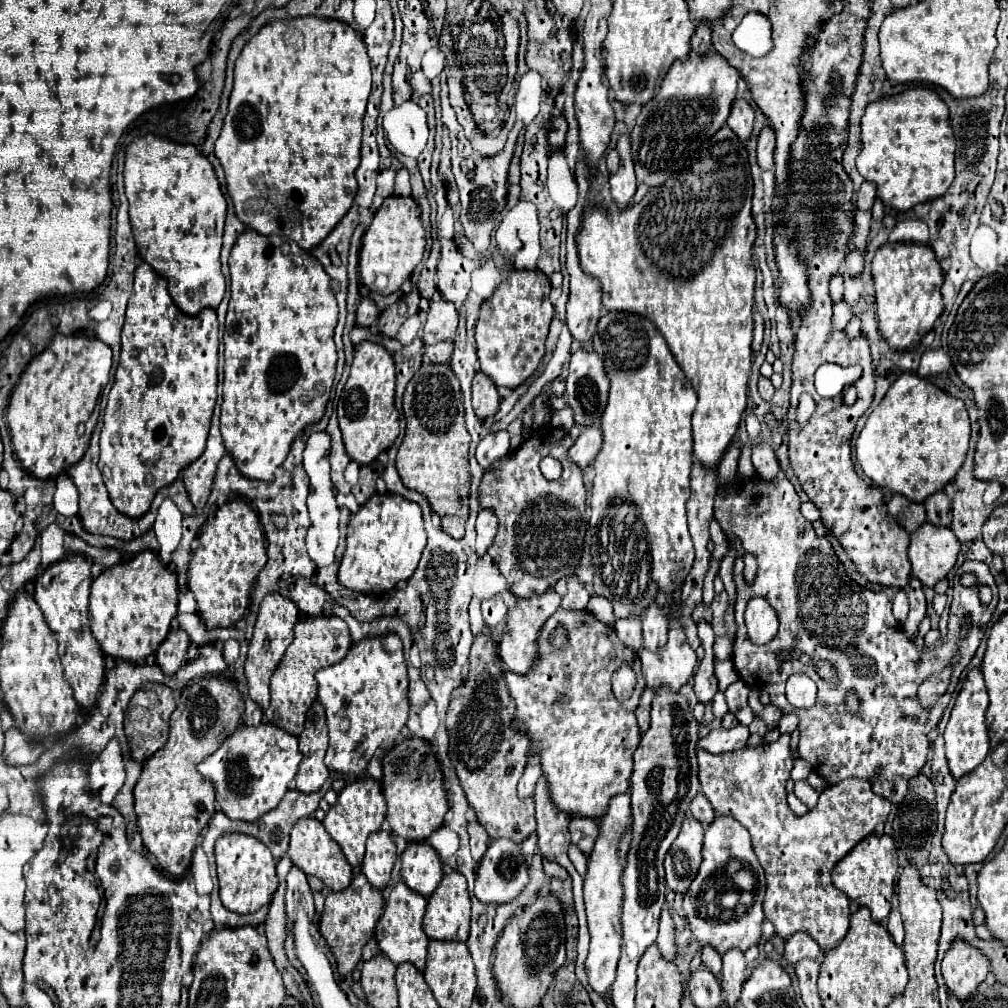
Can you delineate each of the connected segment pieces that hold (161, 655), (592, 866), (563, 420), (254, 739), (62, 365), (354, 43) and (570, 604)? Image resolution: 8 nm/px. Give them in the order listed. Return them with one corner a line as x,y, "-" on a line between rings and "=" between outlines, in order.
181,627
171,629
167,639
157,649
157,665
161,667
161,671
165,671
165,675
173,675
177,671
177,667
181,667
181,663
185,663
189,643
191,641
=
623,793
609,801
609,811
605,819
601,819
599,837
595,841
593,851
589,853
589,871
583,881
585,911
591,935
585,973
591,989
597,995
605,995
611,991
617,969
617,955
621,953
621,867
625,863
627,849
629,849
629,795
=
569,405
551,416
551,424
554,427
562,427
566,431
569,431
574,424
573,411
=
273,723
241,725
201,763
199,771
213,781
217,803
229,819
255,821
283,799
289,783
295,779
301,757
297,737
285,729
=
55,333
49,347
31,359
31,363
25,367
19,383
11,393
7,411
13,449
21,459
23,467
31,475
39,479
57,477
61,471
67,471
69,465
77,463
77,459
85,453
91,433
95,429
93,411
101,391
109,383
109,371
111,371
111,347
99,339
91,339
77,333
75,335
=
293,17
293,19
277,19
267,25
263,25
257,35
249,39
249,43
243,47
239,59
235,61
235,81
233,91
229,97
229,111
223,123
223,131
215,143
215,155
221,161
225,169
227,189
235,203
235,213
241,223
249,225
261,235
285,235
291,237
301,249
309,251
315,247
315,243
321,243
325,235
339,223
339,219
349,211
355,193
357,193
357,179
355,169
359,165
359,149
361,149
361,119
365,115
367,97
371,91
371,63
367,57
367,47
361,39
361,35
349,27
347,23
341,23
337,19
321,19
321,17
=
569,577
569,583
567,583
567,593
561,601
561,607
563,609
577,609
577,611
583,611
587,607
587,601
589,601
589,593
587,589
577,581
577,577

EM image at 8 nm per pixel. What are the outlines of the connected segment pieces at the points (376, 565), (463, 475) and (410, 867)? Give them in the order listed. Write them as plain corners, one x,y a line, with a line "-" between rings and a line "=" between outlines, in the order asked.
375,493
359,507
347,525
347,549
337,579
343,587
359,593
383,593
401,579
409,579
425,547
421,507
403,495
=
423,363
407,383
407,389
403,393
403,411
407,429
395,459
401,481
409,489
423,493
429,499
431,509
441,515
441,527
455,539
461,539
465,535
465,523
469,515
469,433
463,421
459,379
451,371
451,367
445,363
=
411,841
401,853
401,877
413,891
429,897
443,877
437,851
427,841

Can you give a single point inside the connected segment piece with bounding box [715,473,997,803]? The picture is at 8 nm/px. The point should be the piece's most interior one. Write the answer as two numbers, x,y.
822,612

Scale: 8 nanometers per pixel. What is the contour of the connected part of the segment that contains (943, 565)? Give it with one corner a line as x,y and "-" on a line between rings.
923,523
909,543
909,561
913,575
927,587
945,579
957,561
959,543
949,527

